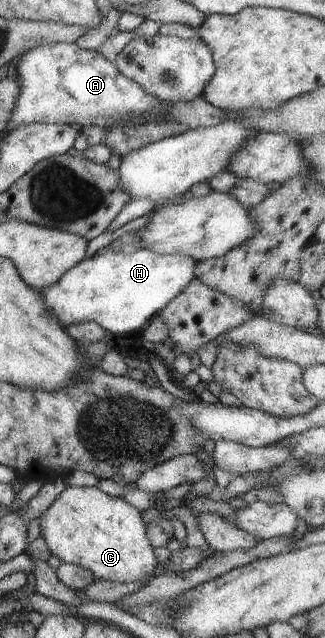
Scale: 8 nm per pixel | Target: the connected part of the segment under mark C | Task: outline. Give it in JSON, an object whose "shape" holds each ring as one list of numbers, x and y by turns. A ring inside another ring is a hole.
{"shape":[[69,485,39,517,40,534,51,551,52,560,83,567,97,581,138,581,157,566,140,510,123,497,107,495,97,486]]}

